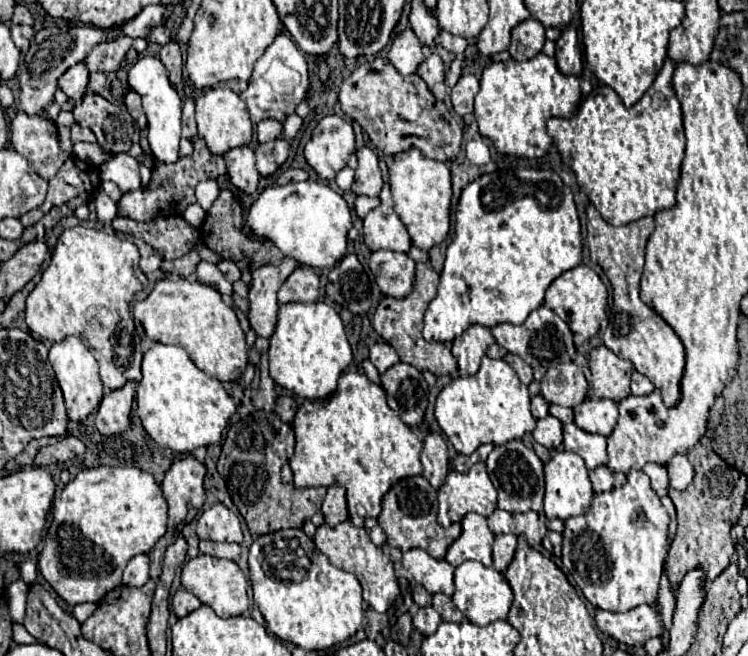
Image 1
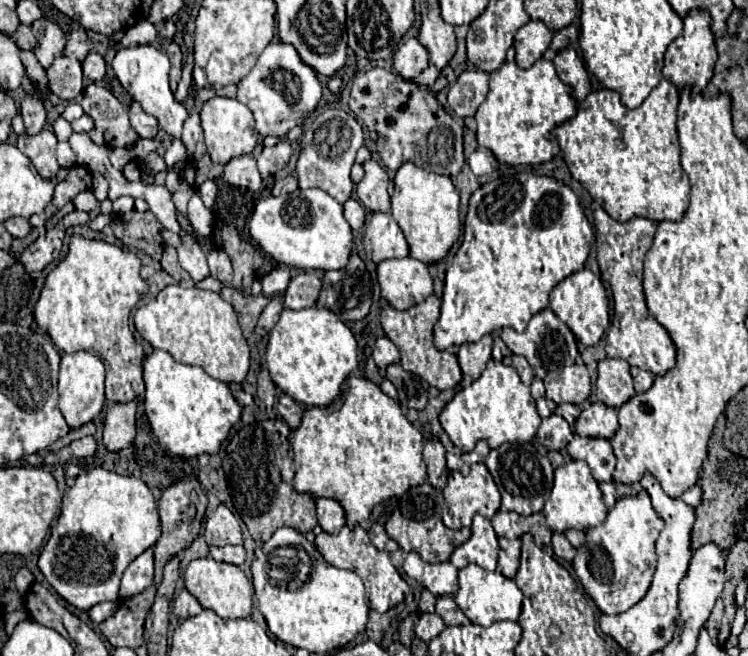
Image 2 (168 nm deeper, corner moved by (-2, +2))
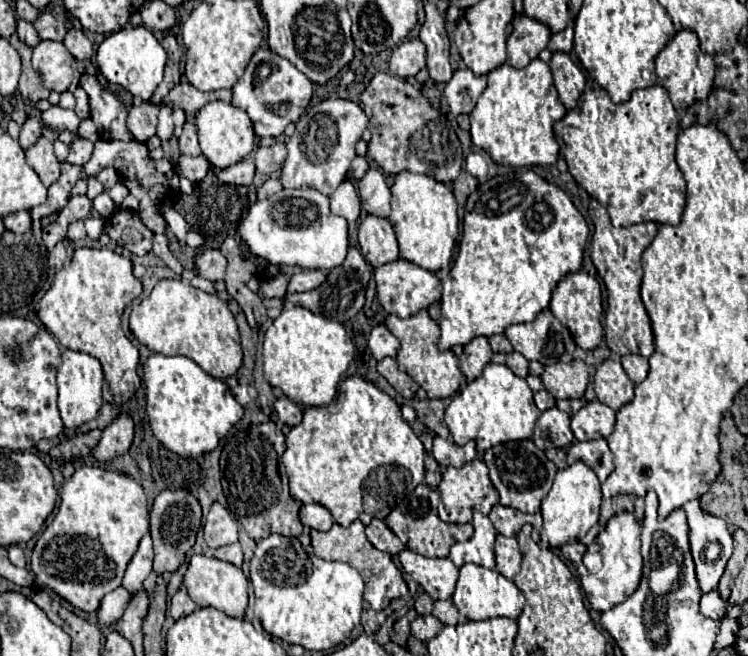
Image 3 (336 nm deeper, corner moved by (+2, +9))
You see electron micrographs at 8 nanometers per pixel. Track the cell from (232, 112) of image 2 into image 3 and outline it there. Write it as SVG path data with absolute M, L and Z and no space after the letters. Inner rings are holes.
M220 100L206 104L196 116L196 128L198 128L198 138L200 138L200 150L216 170L222 170L240 162L254 148L252 122L244 110L232 108L232 104L226 104Z

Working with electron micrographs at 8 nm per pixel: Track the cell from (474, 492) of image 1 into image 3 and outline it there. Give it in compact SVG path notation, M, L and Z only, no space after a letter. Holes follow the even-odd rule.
M480 458L466 462L462 468L448 466L446 472L442 474L442 482L438 486L438 492L440 492L438 516L447 523L471 523L474 512L482 512L484 516L488 516L492 506L498 504L498 492L492 486L490 476L488 476L488 468Z

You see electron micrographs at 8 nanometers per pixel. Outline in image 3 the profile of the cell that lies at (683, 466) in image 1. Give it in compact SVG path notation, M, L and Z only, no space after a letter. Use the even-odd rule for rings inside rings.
M690 500L684 504L686 516L688 516L688 526L690 526L690 546L692 546L692 556L696 562L696 576L700 580L702 592L710 592L712 588L718 586L718 580L726 568L728 558L732 556L732 534L728 532L728 526L722 518L716 518L700 508L698 500Z

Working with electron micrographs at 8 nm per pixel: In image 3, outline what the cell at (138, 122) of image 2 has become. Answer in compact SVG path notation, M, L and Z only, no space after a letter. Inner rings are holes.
M150 102L136 104L128 112L128 130L138 142L146 142L156 134L156 122L158 122L158 106Z

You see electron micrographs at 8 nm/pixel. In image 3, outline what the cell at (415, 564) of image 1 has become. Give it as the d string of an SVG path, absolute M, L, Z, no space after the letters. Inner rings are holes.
M412 550L400 552L398 558L404 572L410 574L412 580L432 596L432 600L452 598L458 580L458 568L450 558L424 558Z

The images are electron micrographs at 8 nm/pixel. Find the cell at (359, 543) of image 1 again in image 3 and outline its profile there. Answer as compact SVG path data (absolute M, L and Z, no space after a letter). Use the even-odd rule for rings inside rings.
M354 520L348 528L342 528L340 524L334 524L328 532L318 532L318 530L312 530L310 532L310 538L312 538L312 548L314 548L314 554L318 558L324 558L324 560L338 560L338 562L346 562L350 564L352 568L356 568L360 572L360 576L364 578L366 582L366 590L364 590L364 600L374 608L374 610L384 610L390 600L394 598L400 598L400 596L407 597L409 595L409 589L402 576L402 572L398 570L398 566L392 562L392 556L386 554L386 552L380 552L376 550L366 534L364 534L364 524L360 520Z

